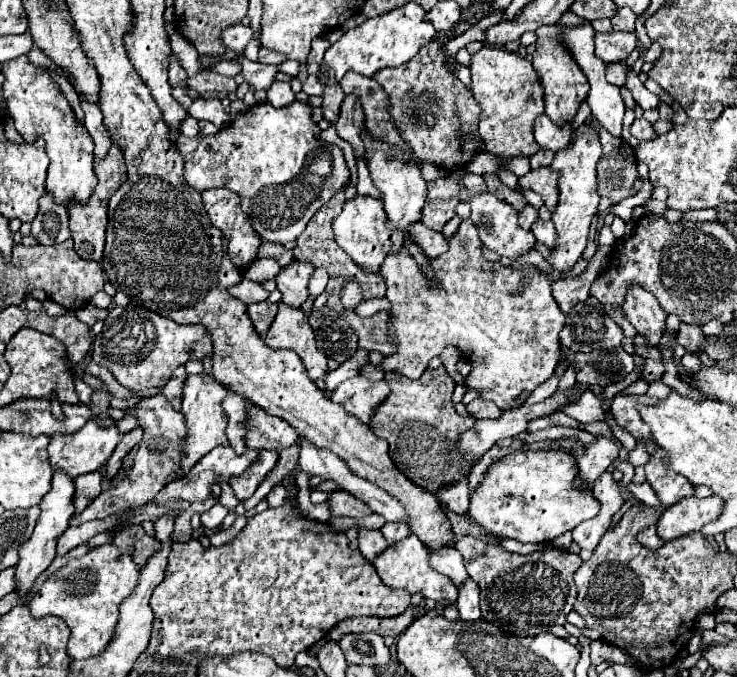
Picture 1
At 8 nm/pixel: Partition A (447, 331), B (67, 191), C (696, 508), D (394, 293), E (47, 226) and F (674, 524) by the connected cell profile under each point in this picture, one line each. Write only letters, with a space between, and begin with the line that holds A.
A D
B
C F
E

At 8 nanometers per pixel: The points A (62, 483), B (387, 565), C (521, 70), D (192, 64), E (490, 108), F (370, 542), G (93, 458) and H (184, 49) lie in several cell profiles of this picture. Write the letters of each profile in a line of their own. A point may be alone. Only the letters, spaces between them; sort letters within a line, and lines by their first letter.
A
B
C E
D H
F
G

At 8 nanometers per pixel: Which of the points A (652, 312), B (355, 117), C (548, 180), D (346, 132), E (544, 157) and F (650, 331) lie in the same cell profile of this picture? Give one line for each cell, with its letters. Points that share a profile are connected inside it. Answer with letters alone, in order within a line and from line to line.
A F
B D
C
E

